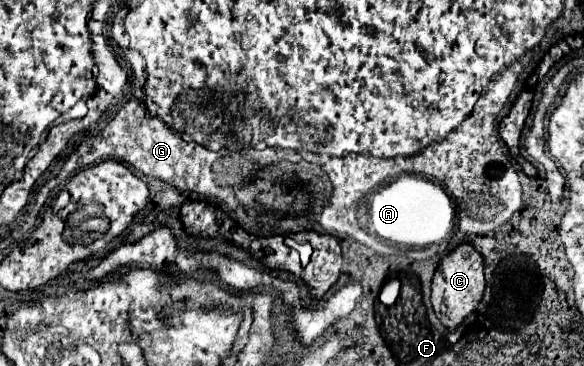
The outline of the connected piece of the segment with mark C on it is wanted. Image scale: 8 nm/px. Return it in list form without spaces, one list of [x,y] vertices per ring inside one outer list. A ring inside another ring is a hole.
[[[470,243],[458,245],[452,253],[442,257],[432,279],[432,307],[440,323],[456,329],[472,311],[476,311],[484,293],[484,259]]]

